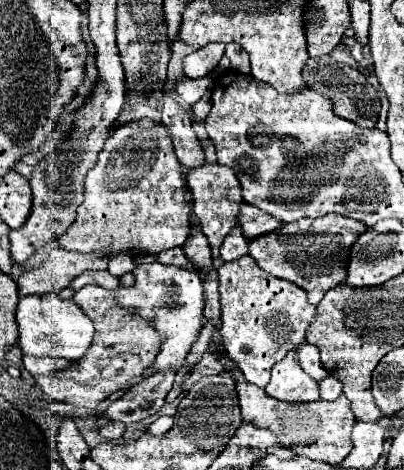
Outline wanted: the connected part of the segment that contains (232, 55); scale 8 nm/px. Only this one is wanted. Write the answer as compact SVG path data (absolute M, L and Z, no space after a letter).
M228 43L225 47L225 55L230 60L230 68L235 73L249 74L250 59L248 53L236 43Z

